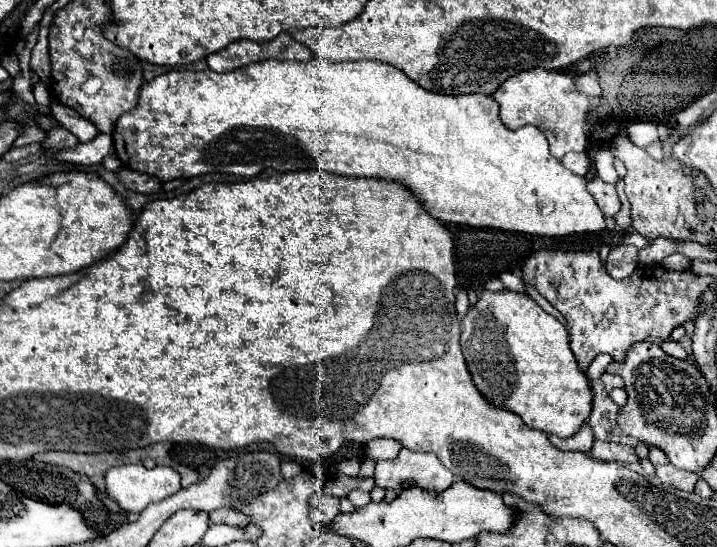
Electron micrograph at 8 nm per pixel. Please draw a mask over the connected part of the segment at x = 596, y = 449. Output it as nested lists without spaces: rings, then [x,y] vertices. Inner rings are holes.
[[[595,440],[593,448],[589,450],[589,456],[593,460],[603,460],[603,462],[623,462],[623,464],[637,462],[635,448],[623,446],[611,440]]]

